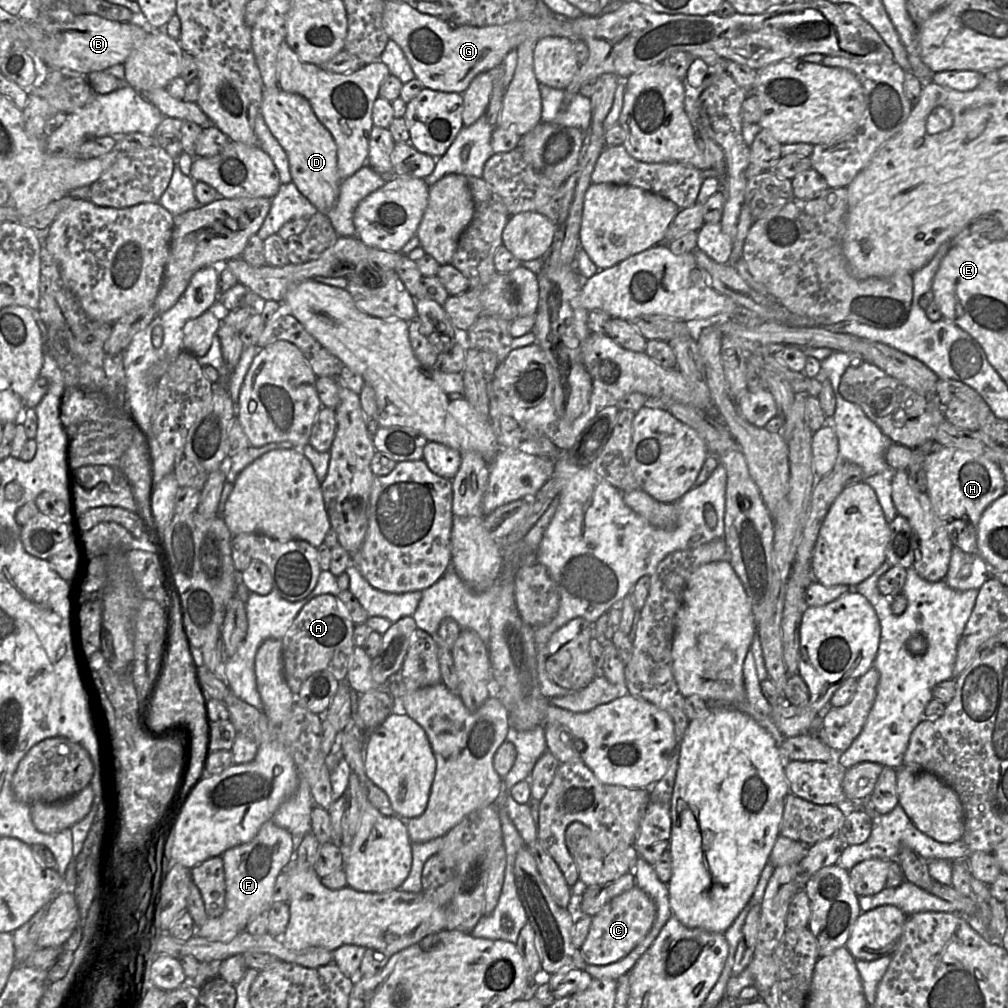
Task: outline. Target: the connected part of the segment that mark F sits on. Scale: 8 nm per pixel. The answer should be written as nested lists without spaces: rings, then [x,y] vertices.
[[[273,820],[265,822],[256,836],[247,843],[226,850],[222,857],[225,875],[225,909],[215,918],[209,918],[195,935],[217,940],[233,938],[246,929],[250,920],[260,914],[266,914],[272,906],[273,889],[278,875],[293,861],[295,843],[292,835],[277,826]]]

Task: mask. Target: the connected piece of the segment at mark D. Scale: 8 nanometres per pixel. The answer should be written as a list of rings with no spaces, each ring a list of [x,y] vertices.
[[[280,87],[264,89],[260,113],[271,133],[287,154],[293,183],[319,212],[328,214],[337,202],[342,182],[337,167],[337,146],[331,133],[319,121],[305,97],[283,91]]]

